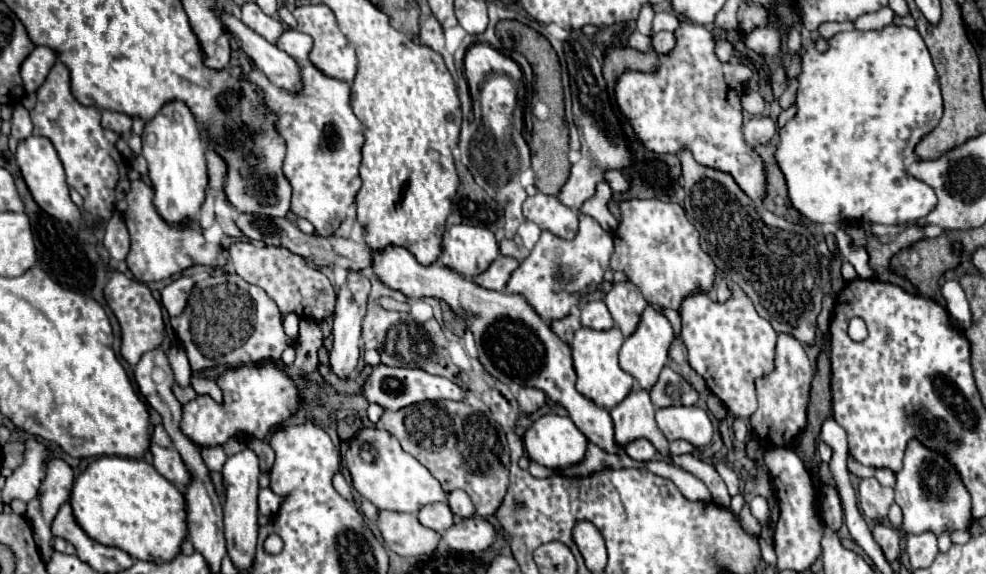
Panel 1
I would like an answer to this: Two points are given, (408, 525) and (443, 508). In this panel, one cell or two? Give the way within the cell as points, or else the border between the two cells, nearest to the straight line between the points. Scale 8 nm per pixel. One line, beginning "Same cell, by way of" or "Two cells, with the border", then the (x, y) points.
Two cells, with the border (416, 514), (417, 519), (421, 522), (421, 525), (424, 525), (425, 527), (428, 527), (429, 529), (437, 531), (437, 533), (441, 534)

